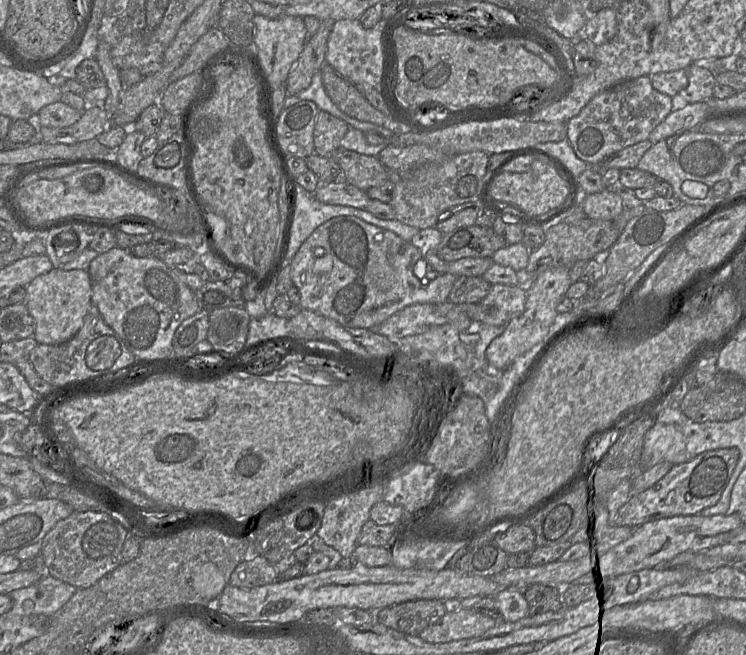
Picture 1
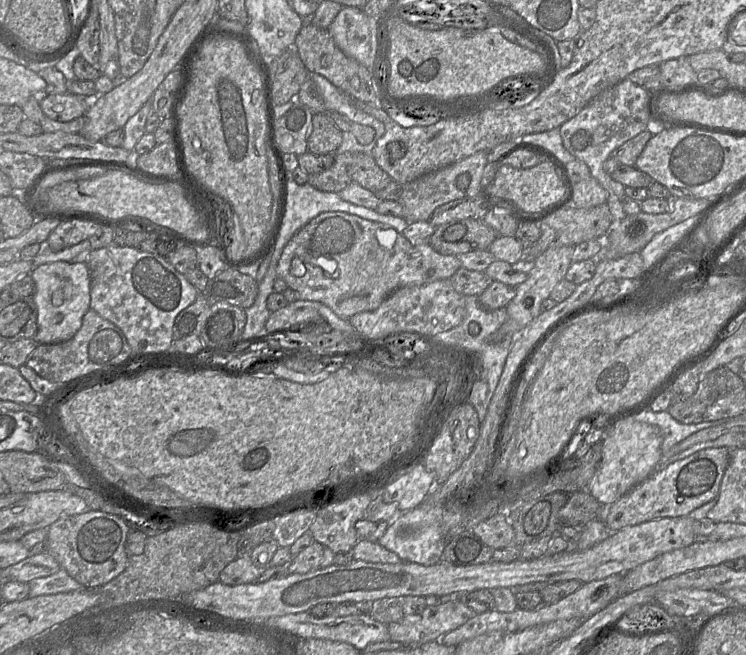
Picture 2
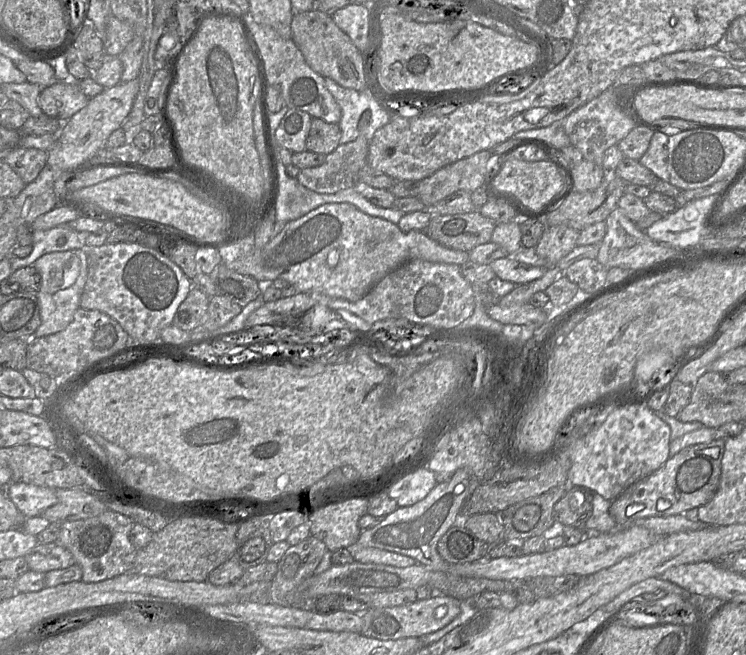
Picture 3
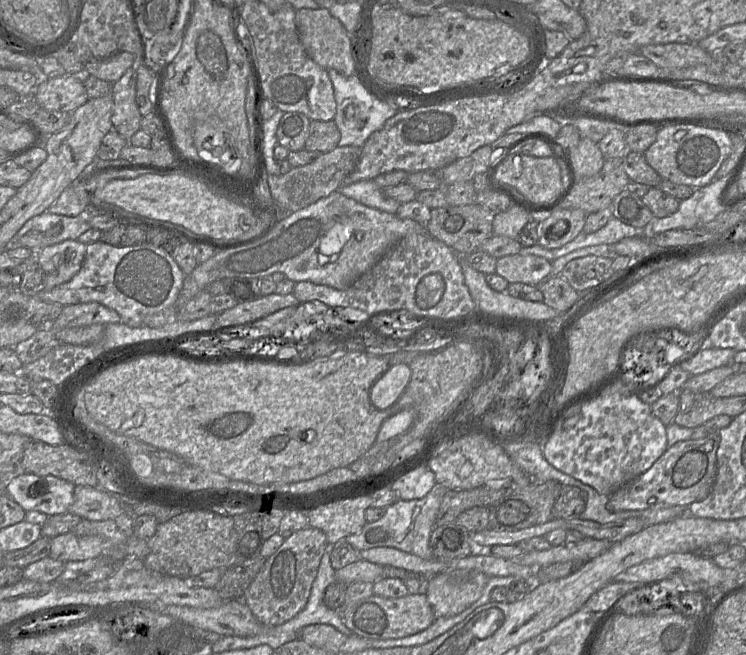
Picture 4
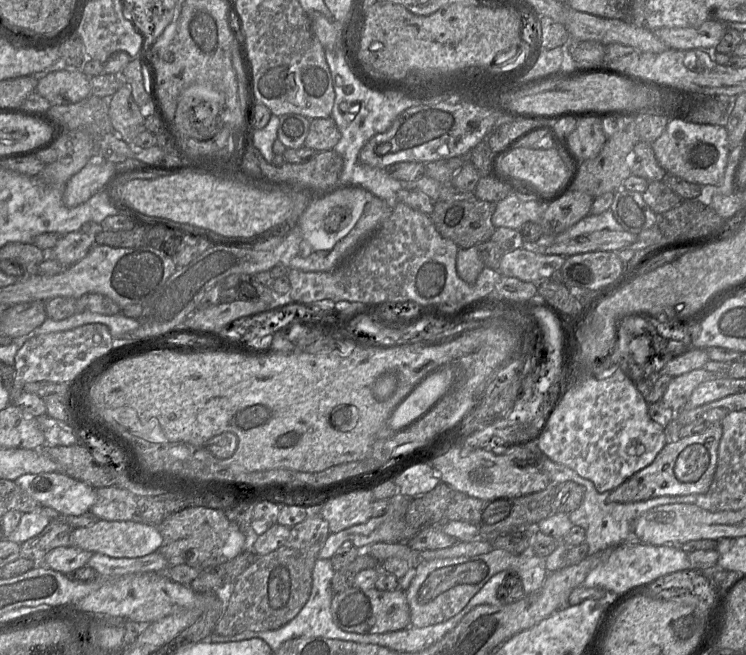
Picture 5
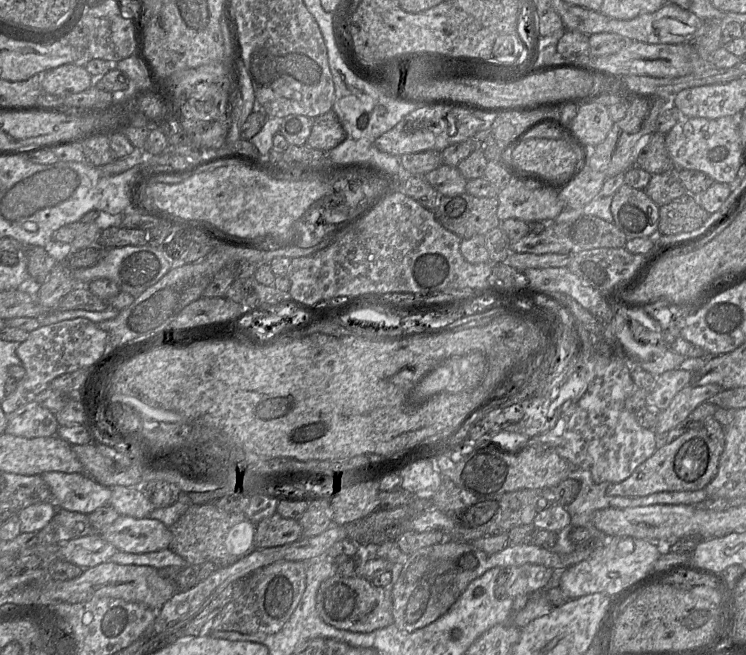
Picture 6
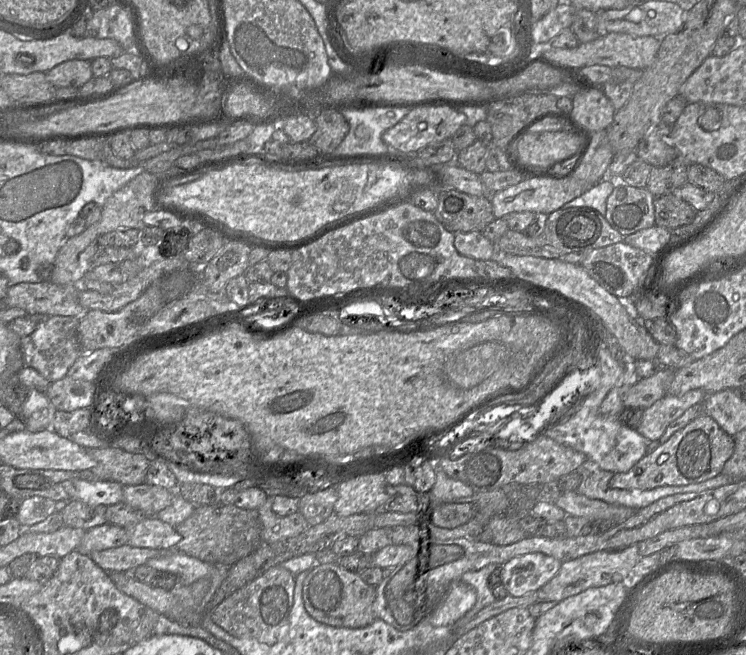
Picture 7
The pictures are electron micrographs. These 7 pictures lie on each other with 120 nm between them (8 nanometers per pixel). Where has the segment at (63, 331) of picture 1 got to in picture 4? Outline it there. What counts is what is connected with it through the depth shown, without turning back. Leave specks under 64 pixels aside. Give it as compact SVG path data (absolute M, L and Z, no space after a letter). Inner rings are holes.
M65 240L38 250L37 262L45 272L44 289L68 282L82 267L87 245L78 240Z

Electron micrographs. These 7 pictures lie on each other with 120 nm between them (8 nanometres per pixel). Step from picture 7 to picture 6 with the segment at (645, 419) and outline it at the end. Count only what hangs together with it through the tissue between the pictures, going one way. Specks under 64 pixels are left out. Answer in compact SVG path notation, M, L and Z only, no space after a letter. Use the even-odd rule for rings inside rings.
M716 383L687 385L675 395L666 409L658 410L658 421L653 430L655 433L668 433L684 421L697 406L723 390L723 387Z

